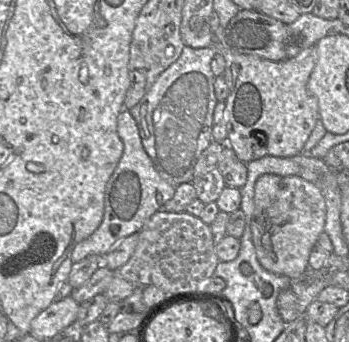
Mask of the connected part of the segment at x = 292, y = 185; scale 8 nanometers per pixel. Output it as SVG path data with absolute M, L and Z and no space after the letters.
M264 174L255 185L254 211L251 222L252 240L261 266L274 274L300 279L309 268L308 260L318 238L324 232L326 202L318 186L298 176Z

